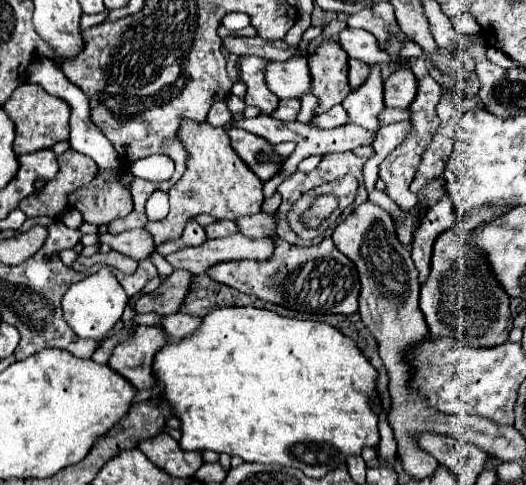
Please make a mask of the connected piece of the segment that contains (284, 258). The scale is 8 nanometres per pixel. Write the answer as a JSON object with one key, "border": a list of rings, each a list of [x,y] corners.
{"border":[[[274,237],[274,253],[270,259],[216,263],[206,273],[218,283],[224,283],[242,293],[256,295],[262,301],[276,303],[298,313],[352,315],[358,311],[358,271],[354,263],[334,247],[330,237],[324,237],[318,245],[312,247],[290,245]]]}

